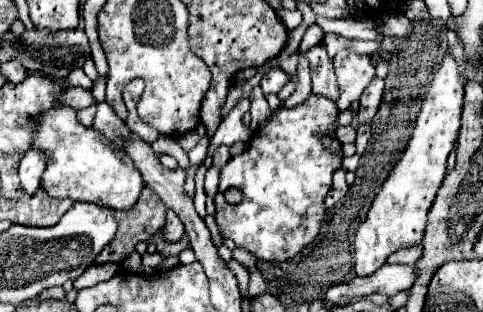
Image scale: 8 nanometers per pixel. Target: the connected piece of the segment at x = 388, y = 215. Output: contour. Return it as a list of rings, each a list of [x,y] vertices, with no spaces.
[[[445,55],[443,63],[433,71],[433,81],[427,87],[427,97],[423,99],[423,107],[417,117],[409,147],[401,153],[401,159],[395,163],[391,175],[381,185],[367,213],[367,219],[357,229],[354,254],[357,276],[366,277],[375,273],[381,265],[385,265],[387,257],[399,249],[421,245],[427,225],[427,213],[435,201],[441,181],[445,179],[447,155],[453,149],[461,127],[461,105],[461,71],[455,59],[451,55]]]

